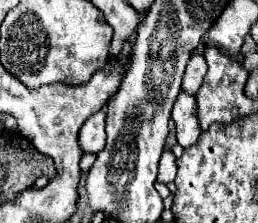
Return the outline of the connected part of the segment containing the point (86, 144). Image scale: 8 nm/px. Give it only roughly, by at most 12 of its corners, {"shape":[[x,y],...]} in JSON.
{"shape":[[105,112],[85,120],[79,144],[85,152],[105,146]]}

